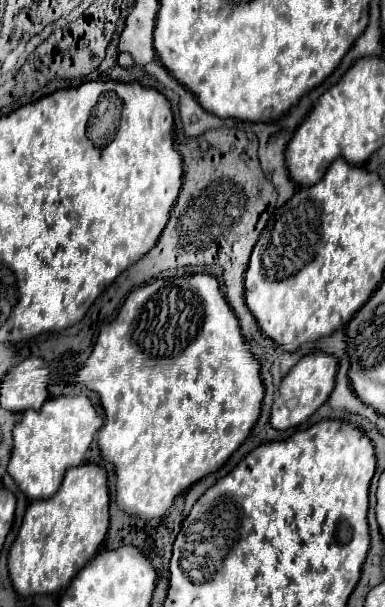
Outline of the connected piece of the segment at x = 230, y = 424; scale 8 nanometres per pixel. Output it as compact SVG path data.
M212 275L156 279L132 291L116 319L102 327L78 379L100 395L106 413L98 447L116 467L116 503L122 511L144 519L162 517L176 495L218 471L250 435L264 399L260 363L250 353L236 315Z

